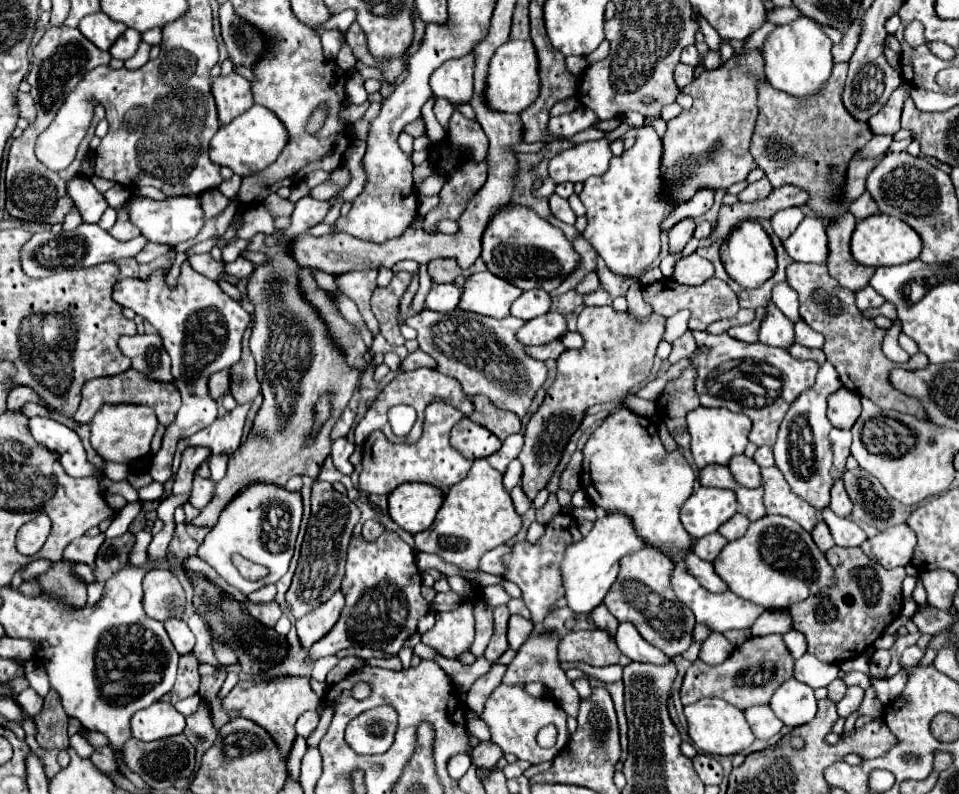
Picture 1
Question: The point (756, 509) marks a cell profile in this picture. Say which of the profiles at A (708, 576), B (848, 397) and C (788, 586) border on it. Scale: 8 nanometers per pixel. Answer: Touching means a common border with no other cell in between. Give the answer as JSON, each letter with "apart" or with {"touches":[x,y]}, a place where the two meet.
{"A":"apart","B":"apart","C":{"touches":[758,518]}}

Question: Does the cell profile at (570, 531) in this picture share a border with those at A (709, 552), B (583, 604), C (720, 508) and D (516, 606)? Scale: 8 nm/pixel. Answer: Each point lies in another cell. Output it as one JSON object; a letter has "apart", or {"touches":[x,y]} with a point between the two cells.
{"A":"apart","B":{"touches":[561,561]},"C":"apart","D":{"touches":[527,608]}}

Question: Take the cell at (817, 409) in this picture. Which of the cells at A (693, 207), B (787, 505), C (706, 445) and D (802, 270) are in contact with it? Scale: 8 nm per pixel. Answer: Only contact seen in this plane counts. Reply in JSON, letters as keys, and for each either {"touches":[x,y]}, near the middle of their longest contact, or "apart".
{"A":"apart","B":{"touches":[792,491]},"C":"apart","D":{"touches":[836,371]}}

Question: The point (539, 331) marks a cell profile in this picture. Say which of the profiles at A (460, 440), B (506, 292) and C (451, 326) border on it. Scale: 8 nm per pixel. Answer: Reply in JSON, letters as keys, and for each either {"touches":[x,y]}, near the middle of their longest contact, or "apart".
{"A":"apart","B":"apart","C":{"touches":[516,338]}}

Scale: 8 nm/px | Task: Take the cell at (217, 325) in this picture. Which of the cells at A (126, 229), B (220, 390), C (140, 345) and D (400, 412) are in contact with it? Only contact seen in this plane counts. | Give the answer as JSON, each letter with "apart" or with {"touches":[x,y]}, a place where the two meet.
{"A":"apart","B":{"touches":[208,386]},"C":{"touches":[168,355]},"D":"apart"}

